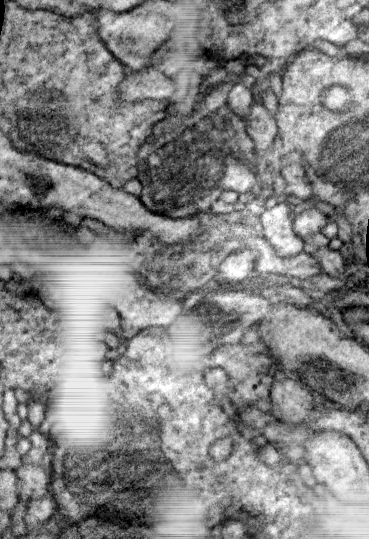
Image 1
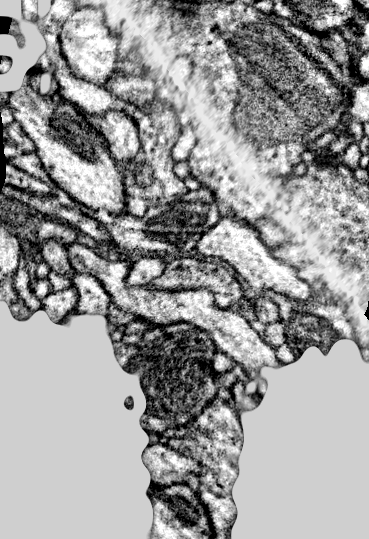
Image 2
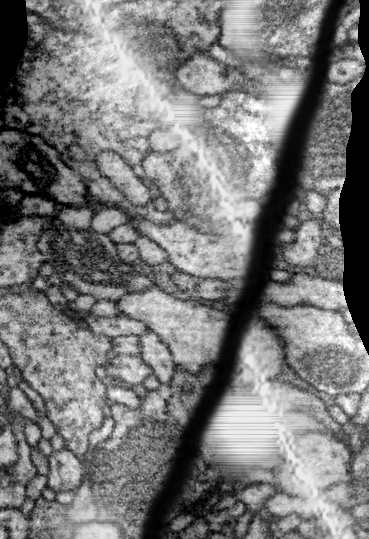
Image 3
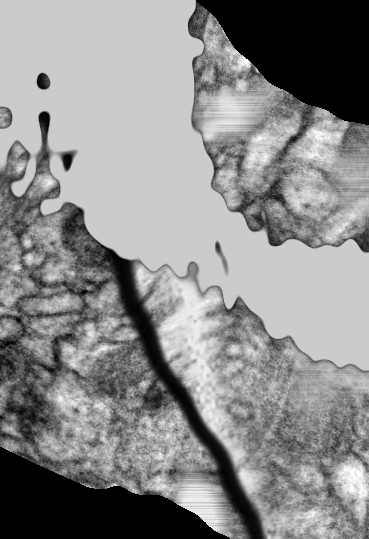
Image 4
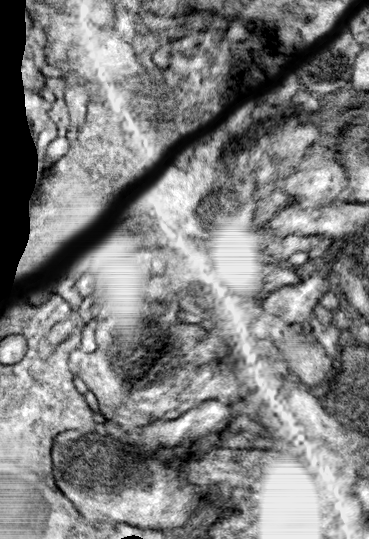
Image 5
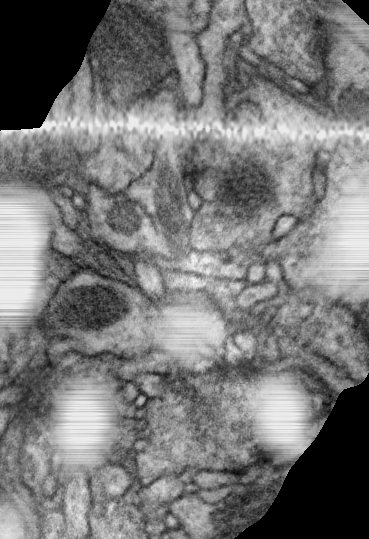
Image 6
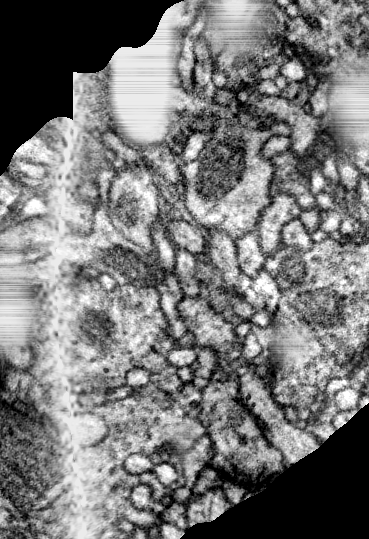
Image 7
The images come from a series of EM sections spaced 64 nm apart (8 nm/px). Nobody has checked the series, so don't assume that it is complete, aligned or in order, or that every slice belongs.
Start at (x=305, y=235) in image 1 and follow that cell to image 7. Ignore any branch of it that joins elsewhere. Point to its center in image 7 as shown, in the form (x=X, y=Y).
(x=35, y=231)

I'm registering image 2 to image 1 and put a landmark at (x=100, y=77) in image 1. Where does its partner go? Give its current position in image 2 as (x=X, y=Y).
(x=226, y=494)

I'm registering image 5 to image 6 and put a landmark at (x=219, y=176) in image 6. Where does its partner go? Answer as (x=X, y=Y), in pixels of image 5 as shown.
(x=178, y=349)

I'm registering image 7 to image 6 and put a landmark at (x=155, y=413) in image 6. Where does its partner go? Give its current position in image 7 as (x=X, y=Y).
(x=330, y=253)

